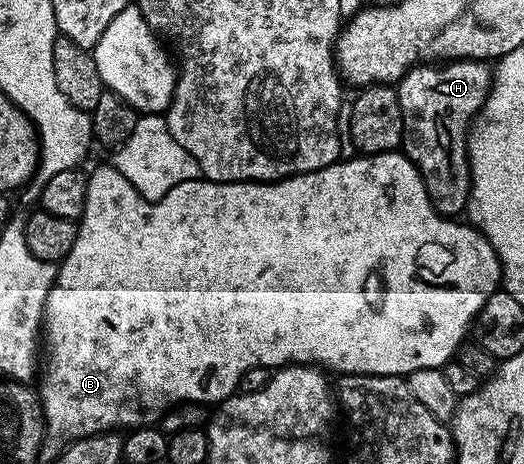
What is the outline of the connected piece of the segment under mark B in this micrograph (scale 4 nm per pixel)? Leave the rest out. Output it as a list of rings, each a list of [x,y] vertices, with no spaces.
[[[401,150],[385,151],[379,155],[358,155],[354,159],[343,158],[337,163],[328,165],[319,171],[309,171],[303,175],[290,175],[287,179],[276,179],[268,183],[213,183],[211,179],[199,177],[192,181],[184,181],[176,185],[176,189],[168,189],[164,197],[147,201],[138,195],[130,182],[126,180],[113,167],[98,167],[86,179],[86,200],[82,205],[82,218],[77,220],[78,232],[68,249],[68,253],[57,264],[54,276],[54,286],[51,287],[46,304],[42,310],[42,326],[40,328],[40,339],[44,344],[44,355],[46,351],[46,364],[42,367],[42,384],[36,387],[36,395],[40,400],[40,415],[44,420],[44,427],[58,439],[73,441],[83,439],[89,435],[104,435],[107,433],[118,433],[125,429],[137,429],[147,425],[154,425],[161,420],[162,416],[171,407],[177,407],[179,403],[200,403],[203,405],[217,405],[229,399],[231,395],[238,391],[238,382],[248,369],[257,367],[269,367],[277,369],[291,365],[305,365],[325,369],[333,373],[338,371],[339,376],[343,375],[401,375],[403,377],[416,373],[420,369],[442,369],[446,364],[455,358],[454,355],[462,347],[466,335],[471,334],[472,328],[477,320],[478,314],[484,309],[488,297],[492,297],[494,292],[499,290],[502,281],[502,263],[498,259],[498,254],[492,249],[492,245],[484,238],[481,231],[469,222],[460,222],[457,218],[439,215],[430,203],[426,195],[425,183],[417,166]]]

